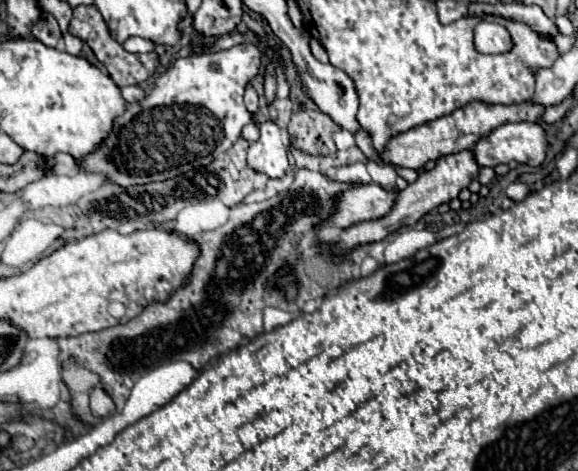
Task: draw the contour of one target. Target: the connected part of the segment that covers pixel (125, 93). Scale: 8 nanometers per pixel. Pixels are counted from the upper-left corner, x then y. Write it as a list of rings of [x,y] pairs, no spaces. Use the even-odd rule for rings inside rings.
[[[132,85],[132,87],[124,87],[122,89],[122,97],[128,101],[128,103],[136,103],[136,101],[142,101],[146,97],[146,91],[138,85]]]

